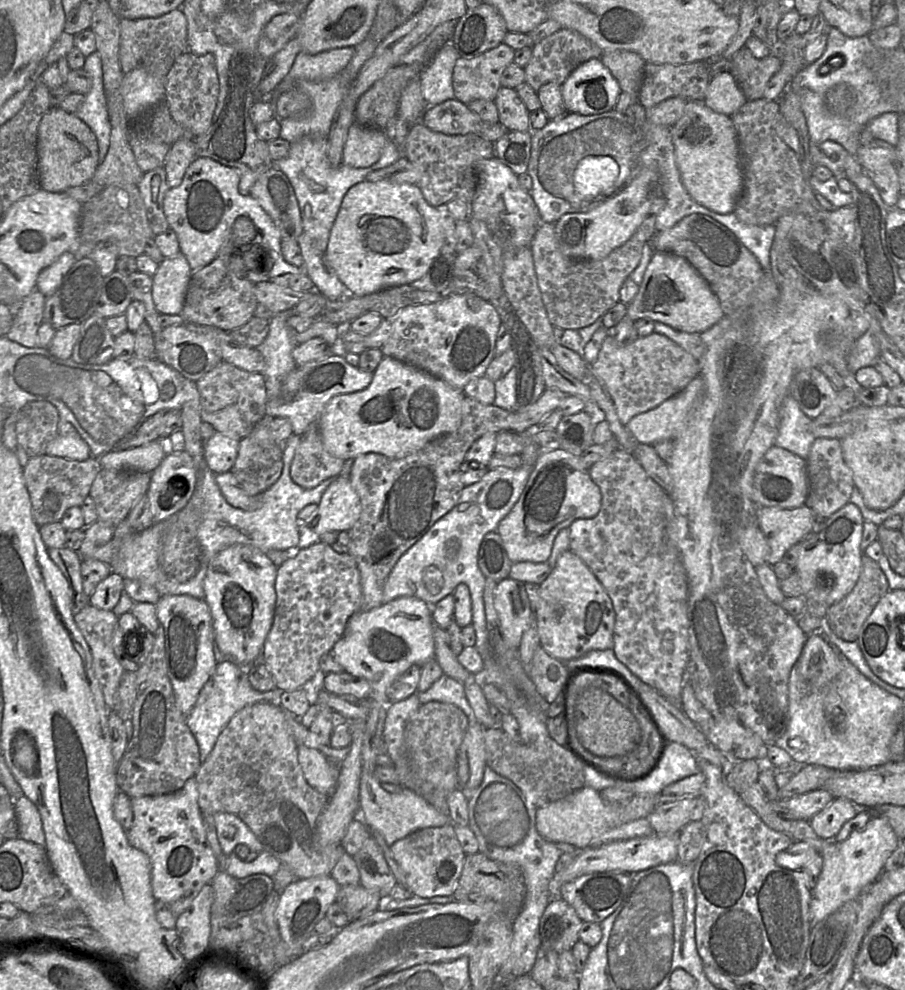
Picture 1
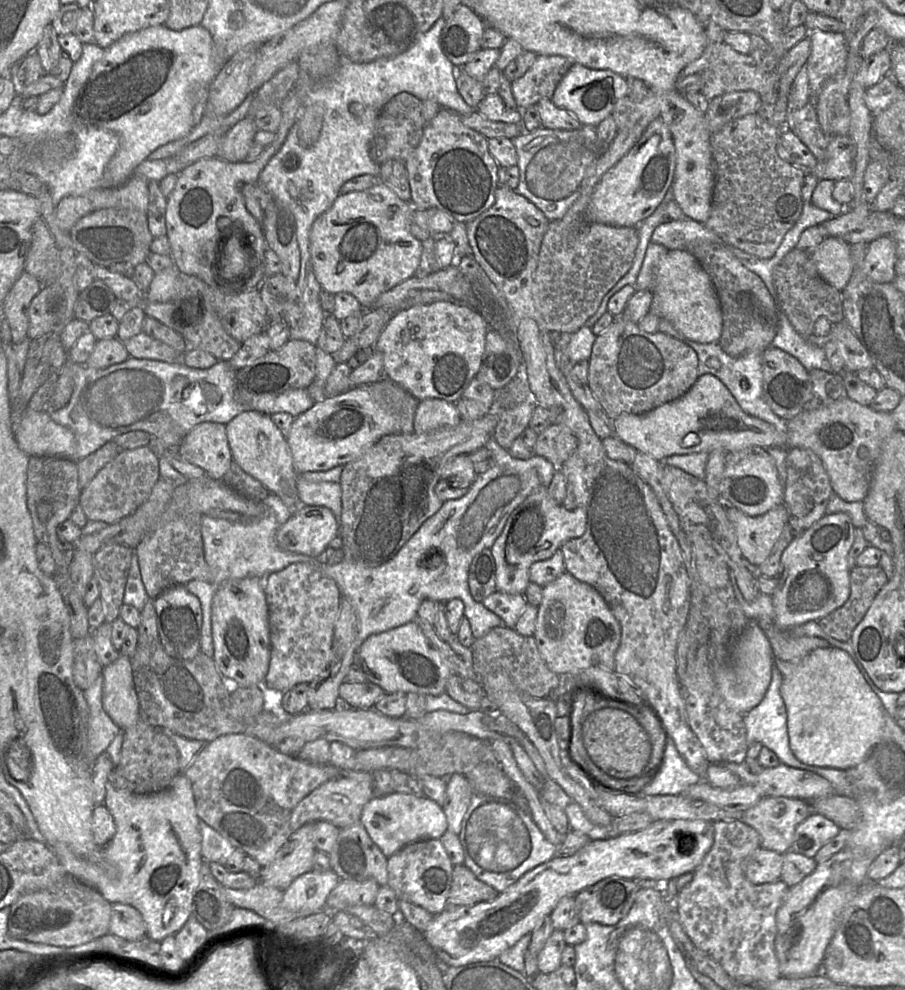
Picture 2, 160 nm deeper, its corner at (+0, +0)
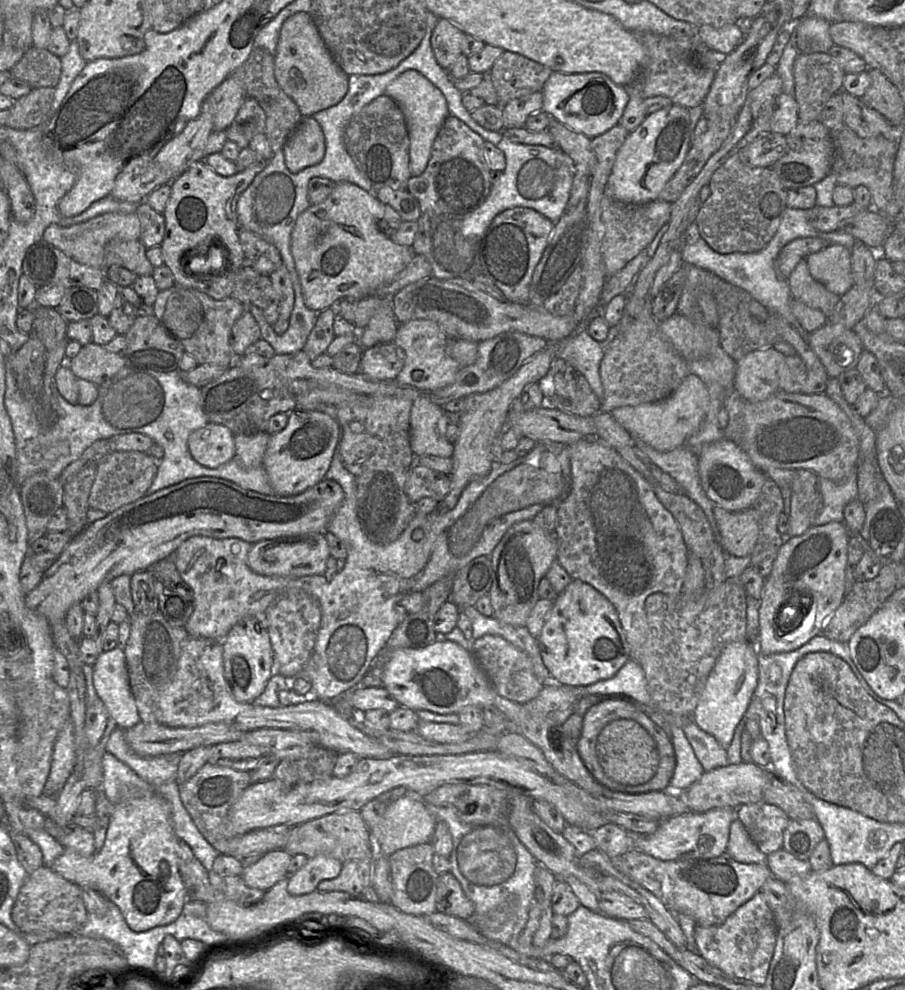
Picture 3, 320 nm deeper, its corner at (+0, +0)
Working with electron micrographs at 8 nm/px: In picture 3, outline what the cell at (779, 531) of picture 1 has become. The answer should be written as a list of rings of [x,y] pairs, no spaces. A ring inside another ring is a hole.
[[[720,506],[713,509],[719,531],[719,545],[727,556],[750,556],[759,535],[757,512],[749,508],[738,512]]]

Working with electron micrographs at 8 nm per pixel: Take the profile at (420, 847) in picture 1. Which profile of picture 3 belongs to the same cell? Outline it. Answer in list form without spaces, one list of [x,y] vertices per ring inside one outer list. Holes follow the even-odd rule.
[[[431,843],[406,847],[389,856],[393,885],[391,904],[404,913],[425,916],[437,911],[436,893],[439,874],[433,868],[434,848]]]

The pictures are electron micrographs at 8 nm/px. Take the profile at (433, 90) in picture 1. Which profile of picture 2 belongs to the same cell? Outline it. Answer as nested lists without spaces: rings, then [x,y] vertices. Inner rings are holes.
[[[443,16],[439,17],[410,49],[399,55],[367,63],[355,63],[347,59],[344,64],[339,64],[336,73],[319,83],[306,97],[305,107],[317,104],[324,108],[319,139],[311,146],[302,147],[296,121],[279,151],[269,160],[259,176],[258,183],[270,193],[275,202],[287,208],[296,221],[301,254],[296,304],[300,311],[296,326],[288,325],[289,340],[317,343],[327,312],[320,304],[319,294],[322,289],[313,270],[310,231],[316,218],[333,205],[345,182],[364,174],[379,176],[381,165],[371,159],[369,145],[383,106],[397,94],[407,92],[422,101],[434,100],[442,108],[458,115],[469,115],[477,111],[460,95],[456,86],[457,68],[441,48],[440,35],[445,23]],[[353,102],[364,106],[364,112],[359,117],[350,112]]]

